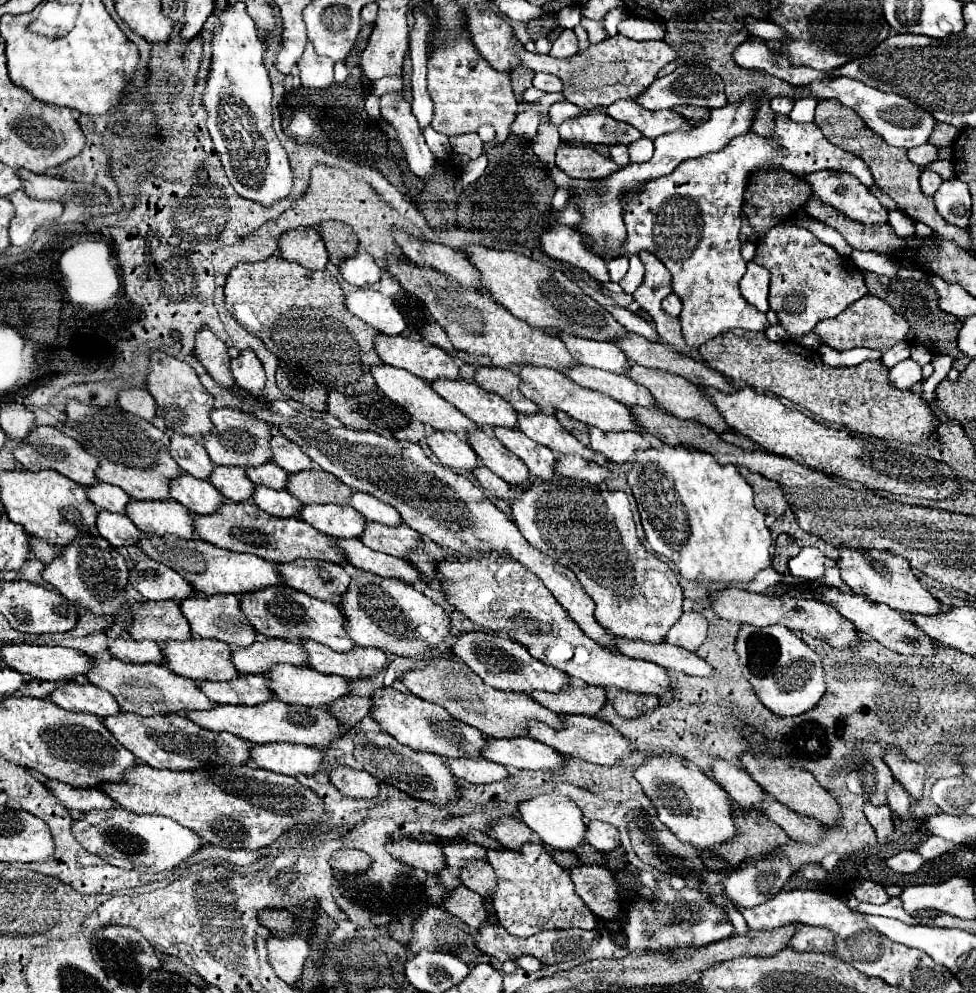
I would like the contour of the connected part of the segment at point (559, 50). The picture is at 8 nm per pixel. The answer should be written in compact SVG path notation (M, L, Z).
M565 29L557 41L553 41L553 49L551 49L551 57L573 57L579 51L579 43L577 43L577 35L573 33L573 29Z

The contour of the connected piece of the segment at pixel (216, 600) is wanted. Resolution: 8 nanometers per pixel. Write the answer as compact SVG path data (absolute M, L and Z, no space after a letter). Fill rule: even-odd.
M195 595L191 599L183 599L179 603L181 613L189 621L191 633L197 637L209 637L209 639L219 639L227 643L229 647L247 647L255 641L255 629L251 623L247 623L247 617L239 611L239 597L235 595Z

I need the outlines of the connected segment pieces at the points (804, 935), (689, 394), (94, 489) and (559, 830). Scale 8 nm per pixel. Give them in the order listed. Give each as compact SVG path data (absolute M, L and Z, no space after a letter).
M803 925L791 939L789 947L797 951L819 951L819 953L829 953L835 949L835 935L823 927L809 927Z
M633 363L627 371L629 379L633 379L635 383L643 385L649 389L649 393L653 395L655 403L659 407L663 407L665 411L671 411L673 415L679 415L681 419L695 419L707 427L711 427L713 431L717 433L723 433L723 431L729 431L729 427L723 423L723 417L719 415L717 407L707 401L707 397L699 391L699 387L695 387L693 383L689 383L687 379L679 377L679 375L673 375L673 373L667 373L667 371L659 371L659 369L649 369L649 367L643 367L643 365L637 365Z
M95 483L91 487L85 487L87 491L87 497L91 503L95 503L97 509L105 509L105 511L115 511L115 513L125 513L125 507L127 503L131 501L131 497L115 487L115 485L109 485L109 483Z
M545 791L527 801L519 801L519 815L521 815L521 821L541 837L543 843L547 843L555 849L573 851L577 845L585 843L583 813L567 795L563 795L559 791Z

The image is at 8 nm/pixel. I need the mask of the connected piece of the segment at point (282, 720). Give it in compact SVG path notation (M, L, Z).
M269 699L255 707L217 705L207 711L185 711L185 717L207 731L227 731L227 733L233 733L239 739L245 739L255 745L287 741L287 743L299 743L299 745L325 749L335 739L341 737L337 731L339 723L325 707L305 707L305 705L295 705L295 703L283 703L279 699Z

